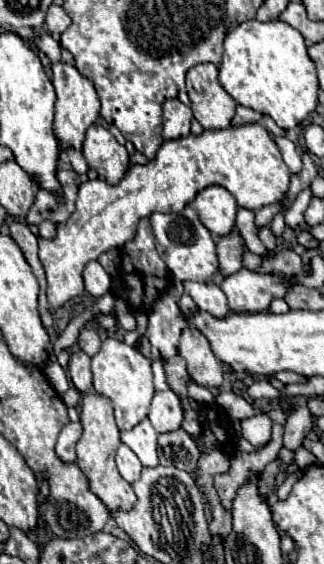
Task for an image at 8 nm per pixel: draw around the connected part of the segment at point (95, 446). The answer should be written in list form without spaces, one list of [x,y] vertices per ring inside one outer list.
[[[83,394],[83,404],[81,404],[81,424],[83,424],[83,434],[77,442],[77,466],[83,470],[83,474],[89,480],[89,488],[103,500],[103,504],[109,510],[129,510],[137,496],[133,494],[133,488],[129,482],[125,482],[115,466],[115,452],[117,446],[121,444],[119,440],[119,428],[113,418],[113,402],[101,394]]]

